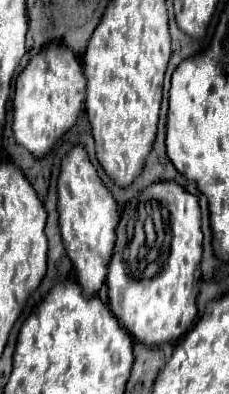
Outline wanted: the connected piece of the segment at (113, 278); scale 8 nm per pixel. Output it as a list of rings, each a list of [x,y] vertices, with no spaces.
[[[157,181],[143,189],[131,203],[127,203],[117,225],[117,243],[113,261],[107,273],[107,293],[113,315],[121,325],[145,345],[163,345],[179,341],[197,317],[197,293],[201,281],[201,209],[197,197],[185,191],[175,181]]]

